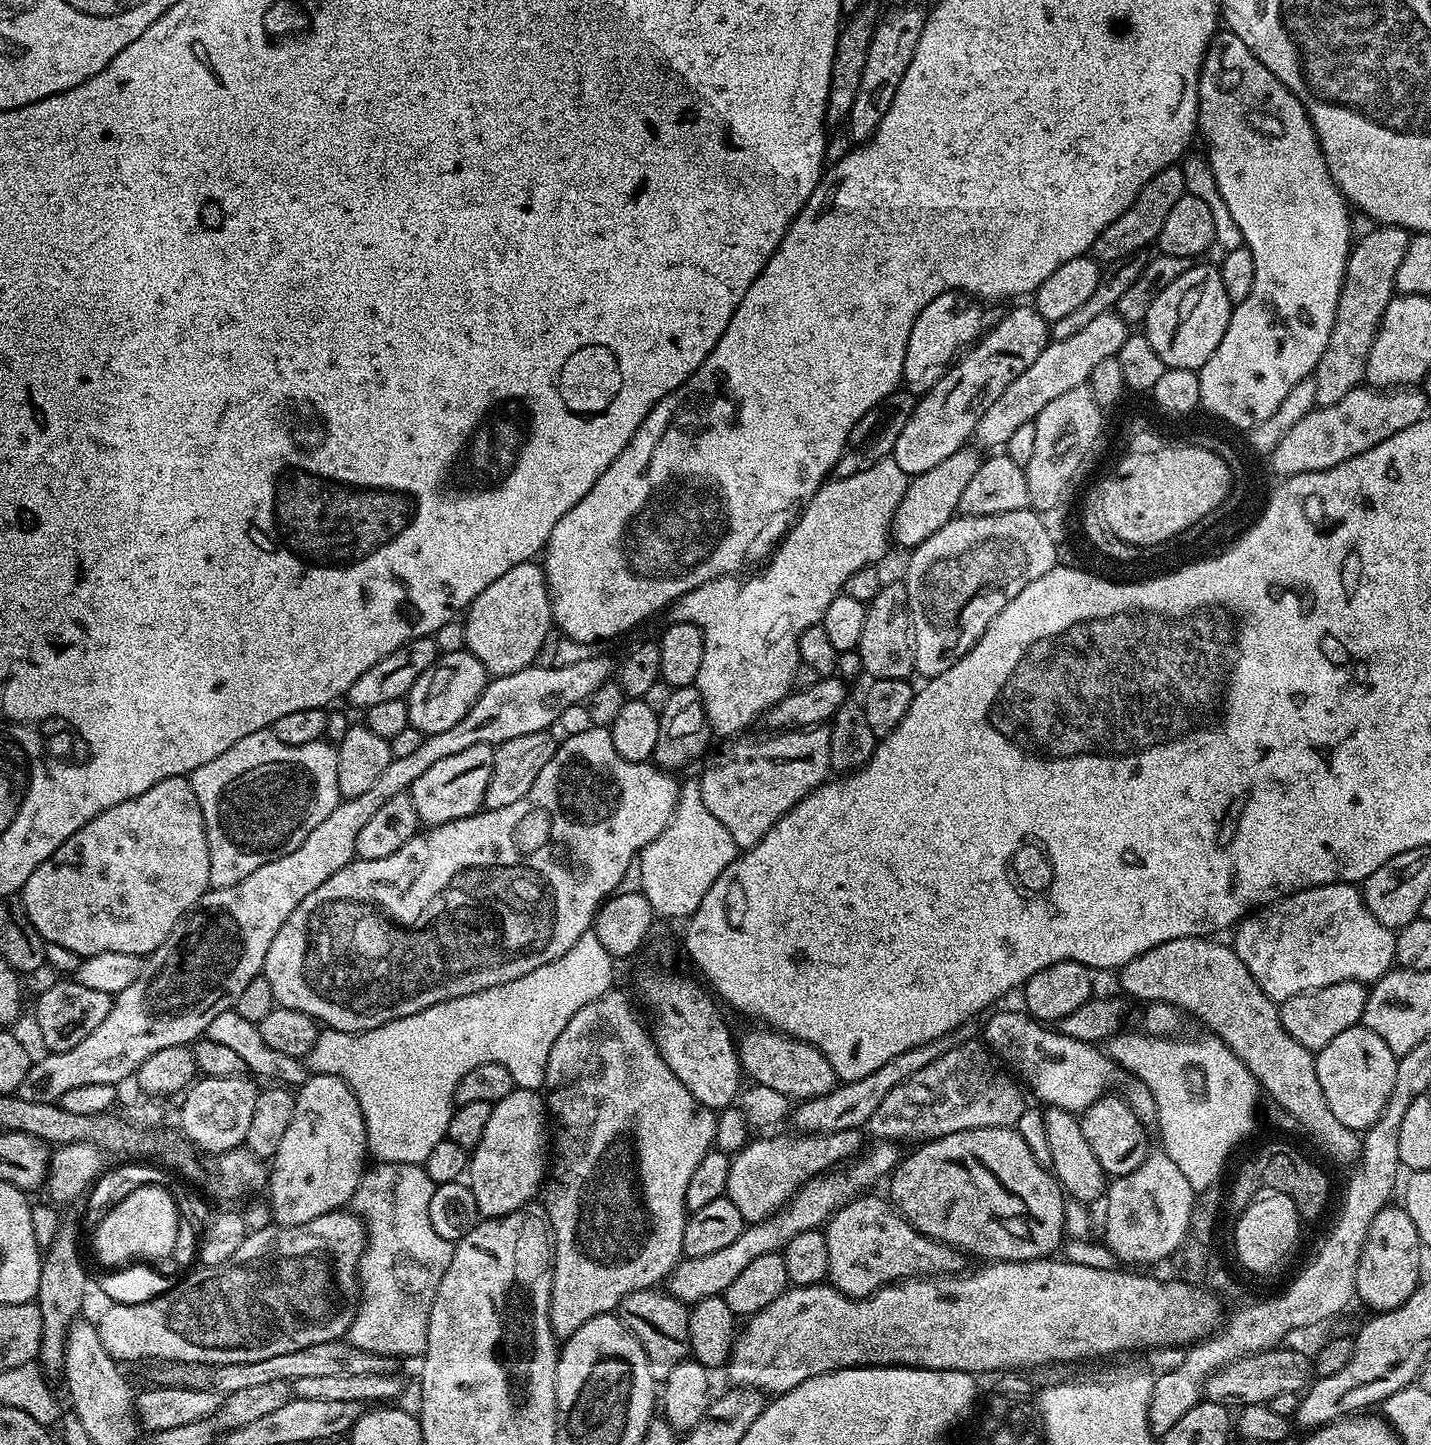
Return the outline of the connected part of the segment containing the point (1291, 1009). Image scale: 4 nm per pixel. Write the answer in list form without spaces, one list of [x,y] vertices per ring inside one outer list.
[[[1357,980],[1338,982],[1334,986],[1303,992],[1289,1000],[1279,1001],[1282,1026],[1286,1026],[1286,1034],[1290,1034],[1294,1042],[1306,1046],[1313,1054],[1318,1053],[1330,1046],[1330,1042],[1334,1042],[1334,1038],[1338,1038],[1342,1030],[1350,1030],[1363,1021],[1367,997],[1368,988]]]

